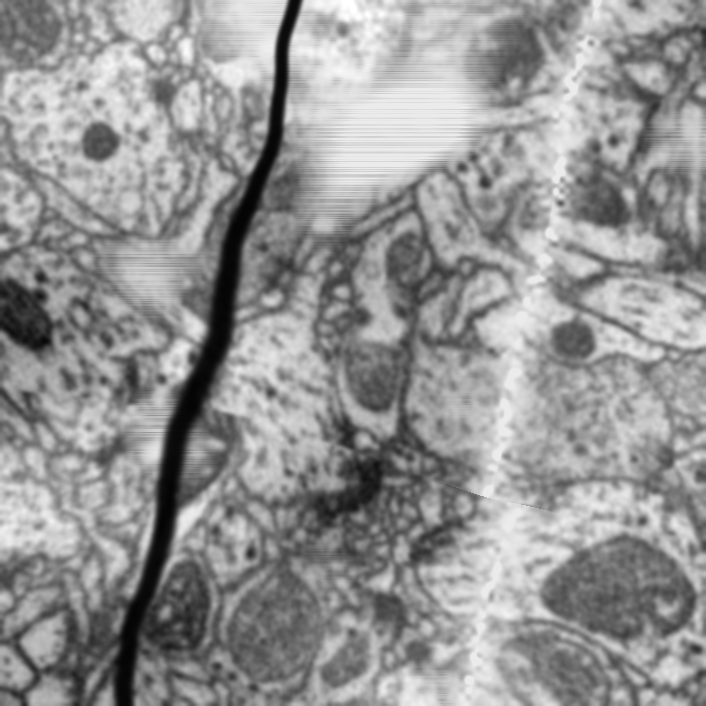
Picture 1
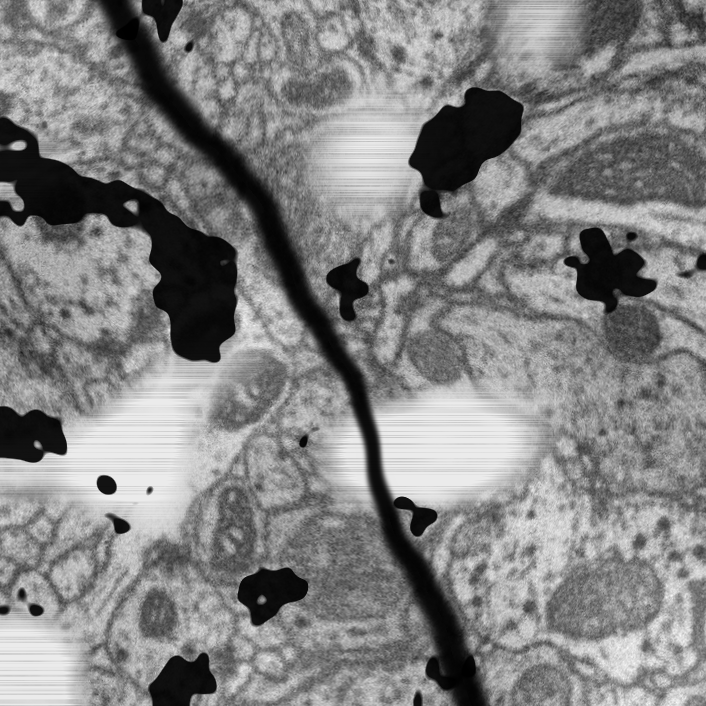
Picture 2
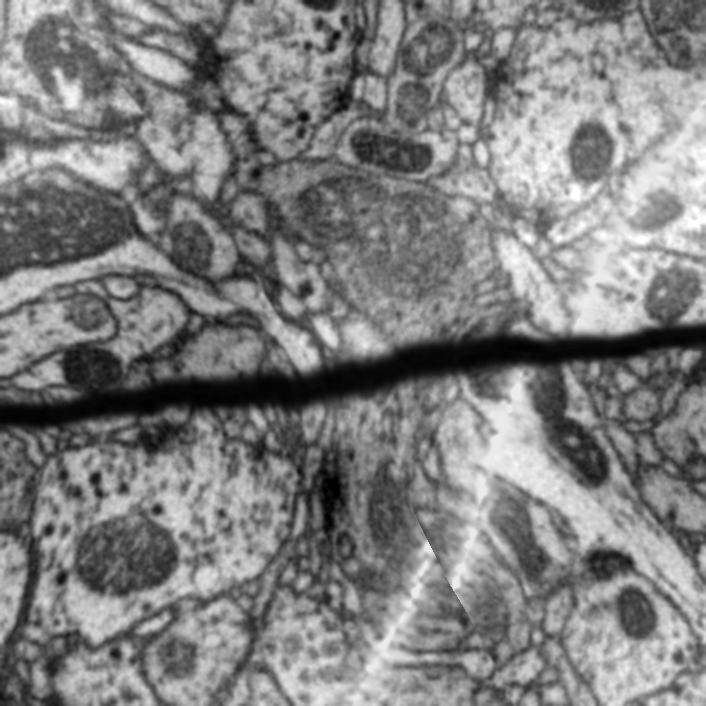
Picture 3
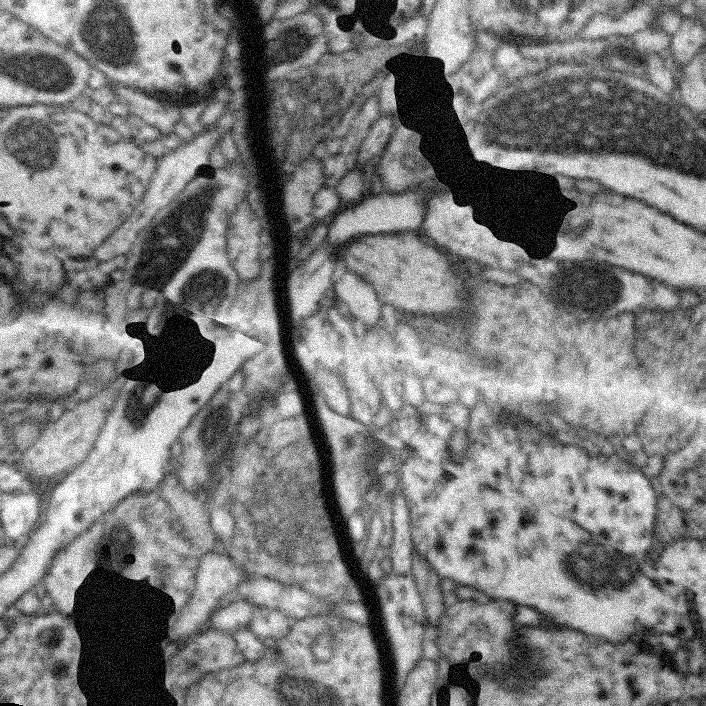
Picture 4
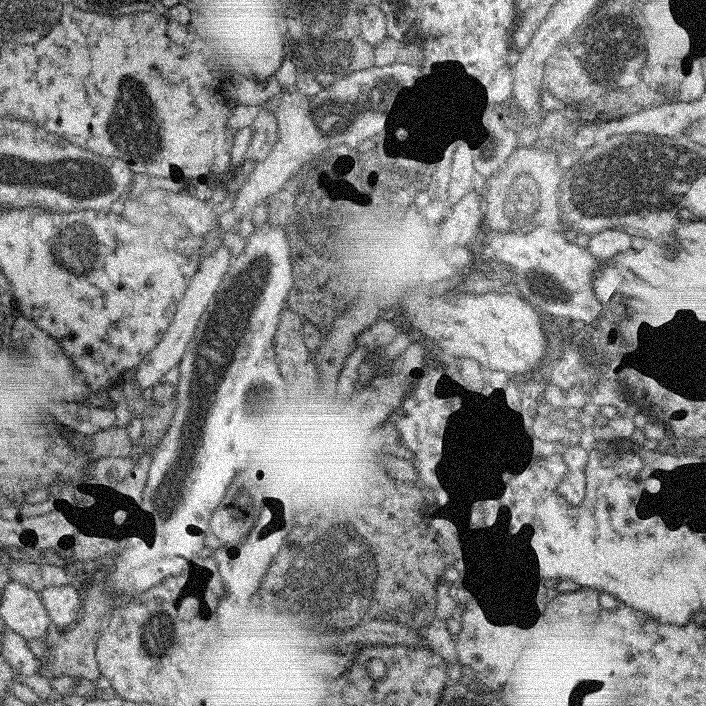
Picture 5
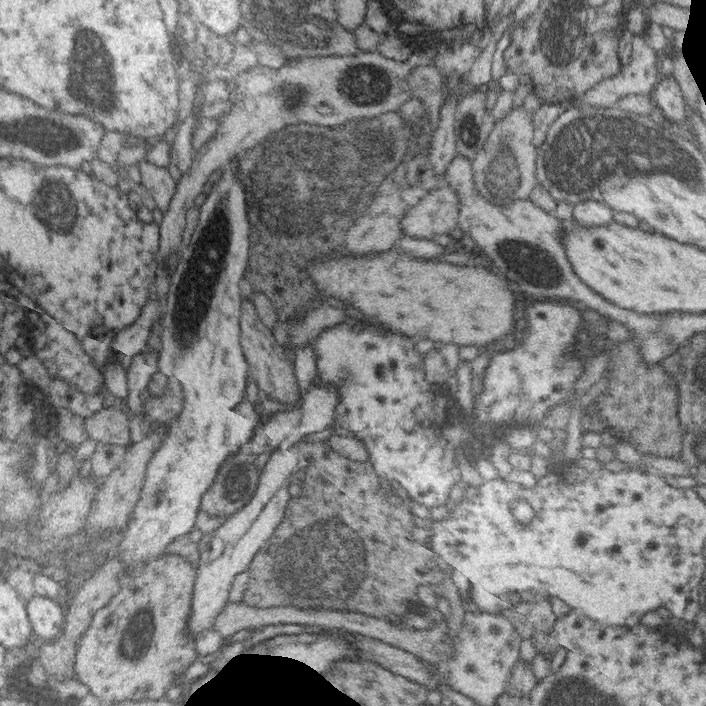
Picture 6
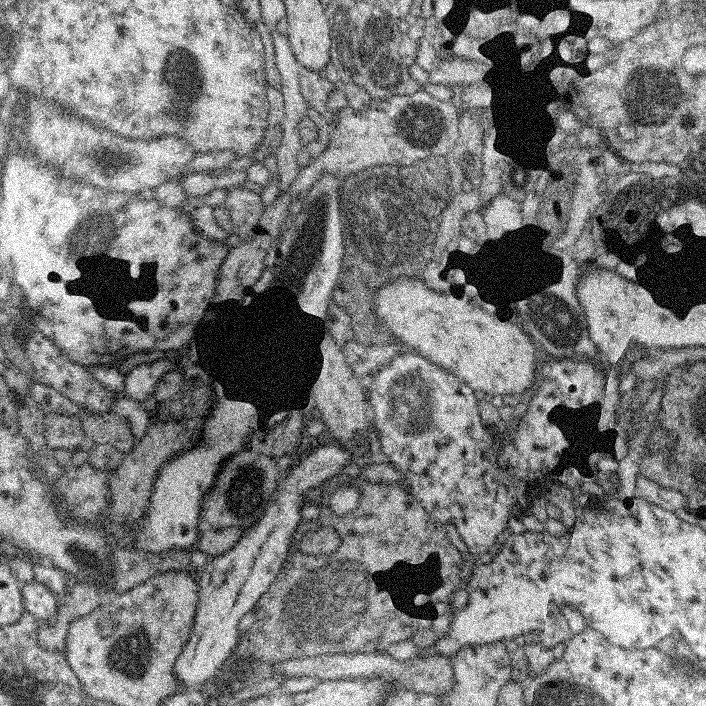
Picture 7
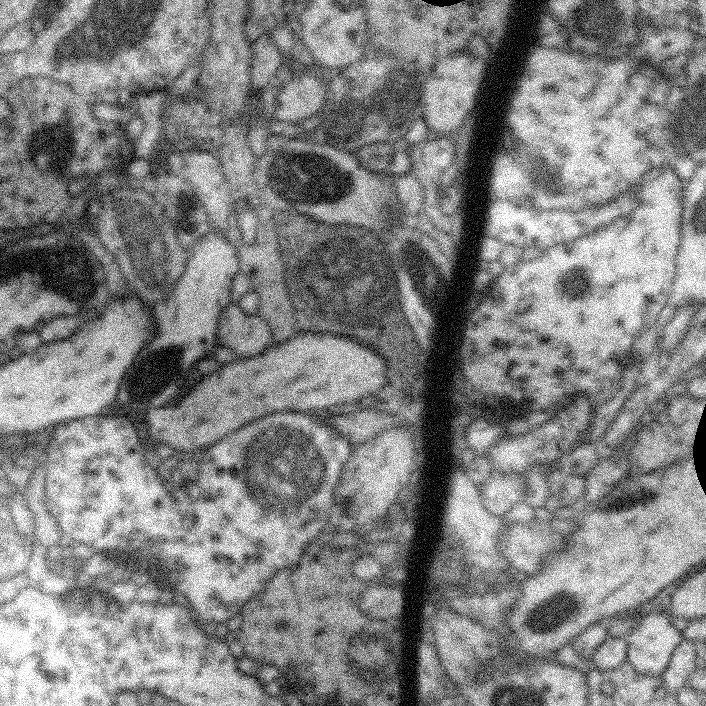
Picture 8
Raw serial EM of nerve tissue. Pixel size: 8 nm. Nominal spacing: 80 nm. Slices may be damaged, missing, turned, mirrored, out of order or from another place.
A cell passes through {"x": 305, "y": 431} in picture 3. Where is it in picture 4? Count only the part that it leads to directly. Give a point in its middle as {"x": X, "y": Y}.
{"x": 333, "y": 388}

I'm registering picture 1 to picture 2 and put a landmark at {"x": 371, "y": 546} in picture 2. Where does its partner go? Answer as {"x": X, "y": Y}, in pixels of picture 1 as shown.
{"x": 294, "y": 598}

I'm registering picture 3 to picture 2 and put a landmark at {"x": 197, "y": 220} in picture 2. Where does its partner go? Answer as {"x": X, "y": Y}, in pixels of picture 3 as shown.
{"x": 569, "y": 283}

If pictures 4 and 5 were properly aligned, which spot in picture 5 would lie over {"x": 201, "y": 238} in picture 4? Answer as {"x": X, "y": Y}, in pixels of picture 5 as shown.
{"x": 244, "y": 342}

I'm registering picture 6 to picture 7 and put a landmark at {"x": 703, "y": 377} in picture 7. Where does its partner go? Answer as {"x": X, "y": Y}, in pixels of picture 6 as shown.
{"x": 695, "y": 340}

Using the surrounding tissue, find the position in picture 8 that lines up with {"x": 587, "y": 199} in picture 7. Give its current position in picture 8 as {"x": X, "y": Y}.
{"x": 119, "y": 257}

